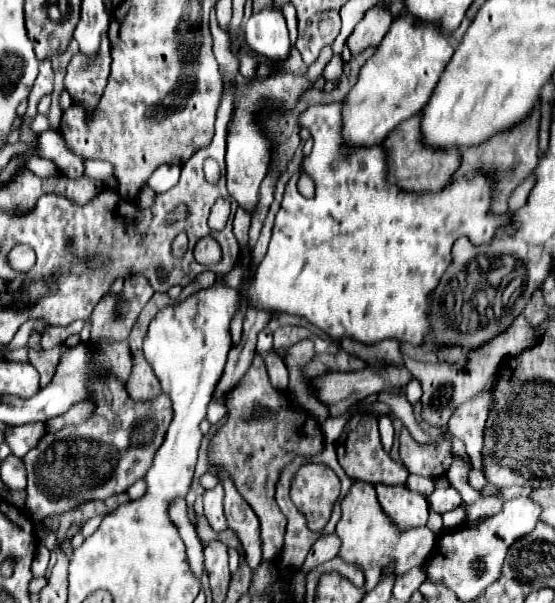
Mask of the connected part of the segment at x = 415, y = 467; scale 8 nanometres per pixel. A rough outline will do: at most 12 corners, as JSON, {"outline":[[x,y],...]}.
{"outline":[[400,433],[400,457],[410,473],[442,477],[452,465],[450,433],[420,445]]}

